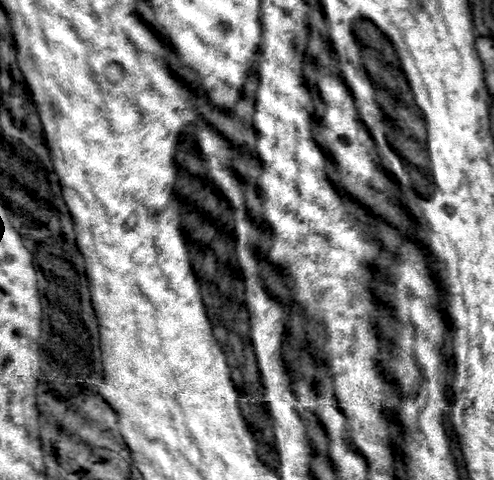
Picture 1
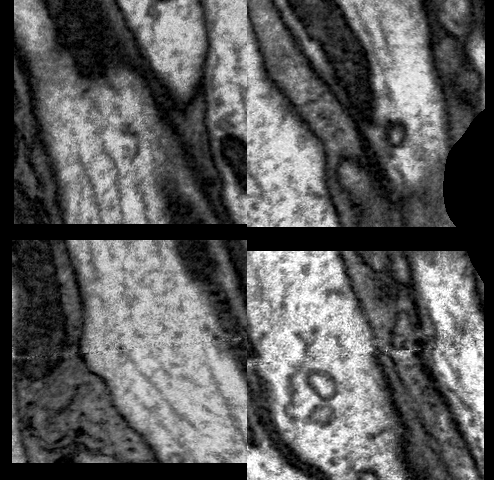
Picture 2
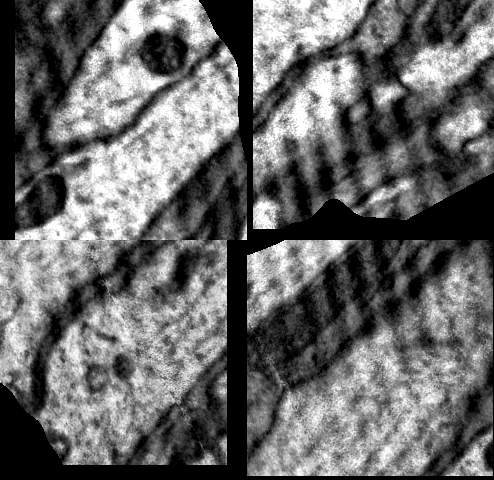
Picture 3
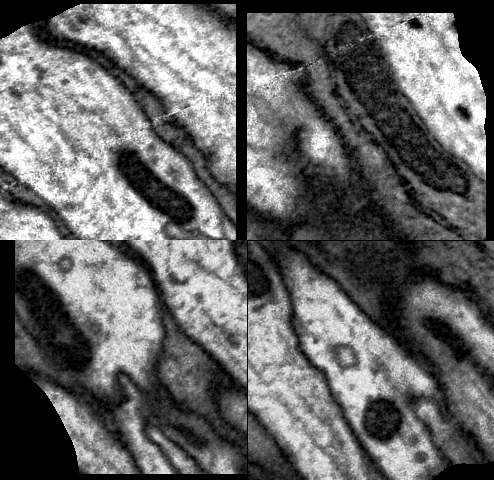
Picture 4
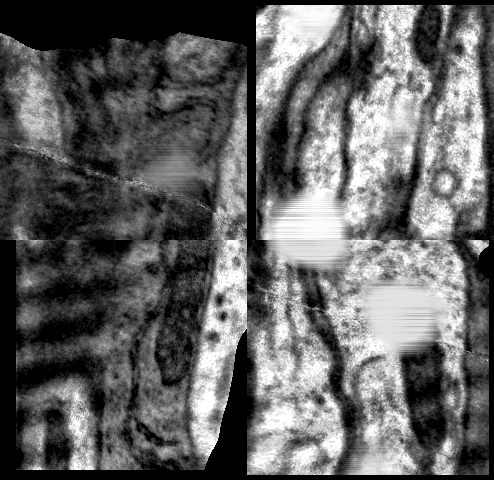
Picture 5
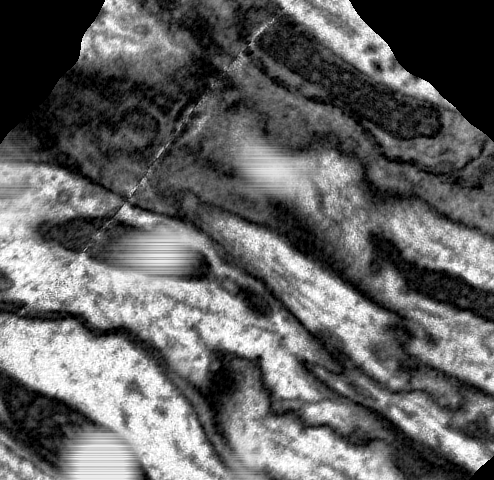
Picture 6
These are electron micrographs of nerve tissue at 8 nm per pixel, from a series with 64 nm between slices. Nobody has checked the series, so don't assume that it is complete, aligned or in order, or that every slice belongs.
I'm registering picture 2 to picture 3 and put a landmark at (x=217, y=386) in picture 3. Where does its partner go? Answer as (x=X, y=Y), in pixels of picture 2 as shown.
(x=381, y=304)

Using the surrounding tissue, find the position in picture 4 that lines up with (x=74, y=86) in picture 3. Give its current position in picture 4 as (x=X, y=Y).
(x=360, y=322)

